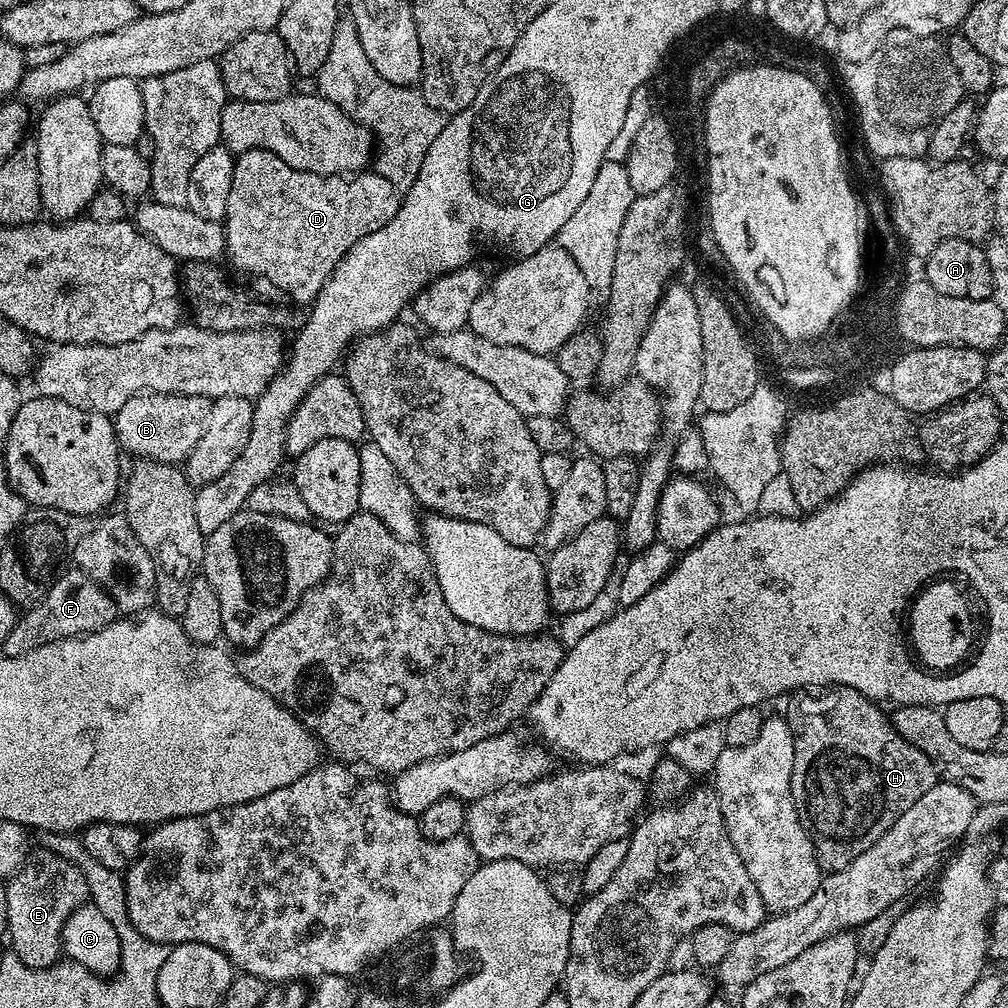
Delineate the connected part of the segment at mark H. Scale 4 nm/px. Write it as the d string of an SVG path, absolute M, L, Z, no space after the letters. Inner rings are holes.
M828 686L815 694L800 690L789 700L792 701L786 719L794 738L792 797L812 837L816 861L825 873L837 872L850 866L858 854L870 850L907 808L938 783L938 773L918 746L910 746L894 730L889 713L884 713L877 701L866 698L858 690L843 686Z

